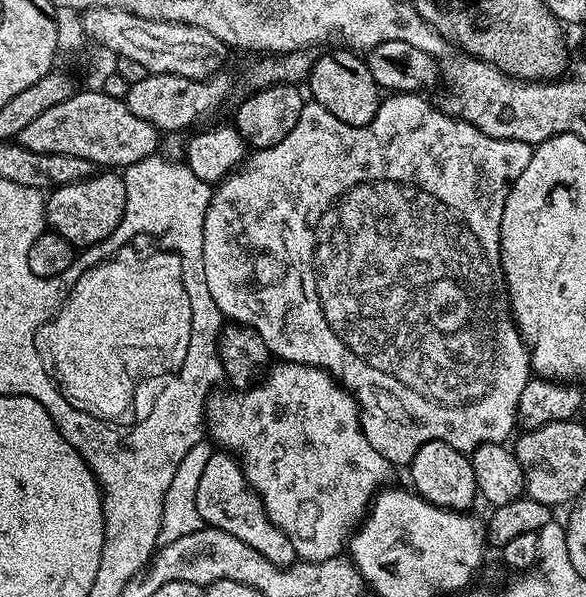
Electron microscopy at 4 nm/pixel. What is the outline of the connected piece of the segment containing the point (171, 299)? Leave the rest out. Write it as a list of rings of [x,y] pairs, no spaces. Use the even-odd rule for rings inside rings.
[[[133,243],[126,244],[104,262],[100,262],[84,274],[80,274],[77,282],[65,293],[64,299],[53,317],[38,327],[38,333],[34,339],[44,370],[54,379],[54,383],[62,391],[66,401],[72,406],[76,406],[76,410],[84,410],[98,420],[107,422],[118,422],[118,419],[133,406],[134,391],[137,390],[141,380],[150,380],[153,376],[166,378],[177,372],[188,354],[188,342],[192,338],[192,302],[190,301],[192,292],[191,289],[186,289],[187,277],[184,275],[183,257],[179,253],[178,257],[174,252],[141,252],[140,249],[134,247]]]

